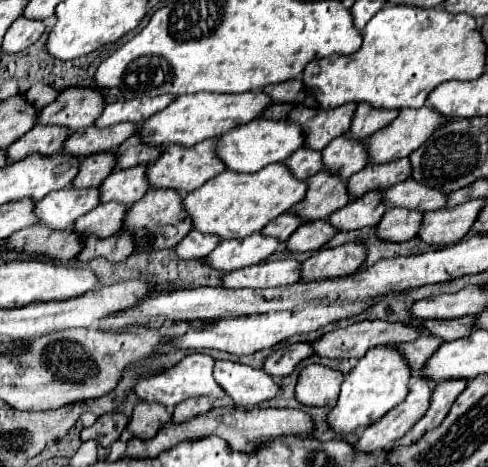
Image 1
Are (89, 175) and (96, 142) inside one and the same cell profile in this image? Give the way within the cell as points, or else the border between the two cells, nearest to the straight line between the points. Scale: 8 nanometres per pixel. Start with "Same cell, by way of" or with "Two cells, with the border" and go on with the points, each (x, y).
Two cells, with the border (82, 158), (91, 156), (92, 154), (98, 154), (98, 152), (107, 152), (110, 150), (115, 151)

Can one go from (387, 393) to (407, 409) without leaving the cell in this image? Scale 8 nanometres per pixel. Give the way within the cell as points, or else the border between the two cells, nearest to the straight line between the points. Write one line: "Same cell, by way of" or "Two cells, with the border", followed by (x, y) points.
Two cells, with the border (358, 434), (358, 432), (381, 420), (382, 416), (385, 416), (392, 408), (398, 406), (406, 398), (408, 395), (408, 382), (411, 377)

